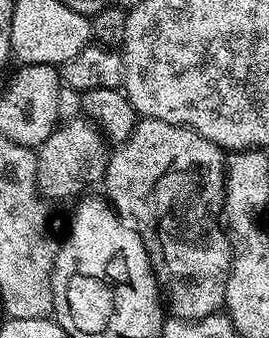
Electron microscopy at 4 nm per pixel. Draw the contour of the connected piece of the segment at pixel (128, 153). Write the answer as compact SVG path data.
M140 118L138 122L136 122L135 127L128 139L123 143L118 144L118 146L116 146L114 150L110 152L109 158L107 160L107 168L105 169L105 173L103 174L103 178L101 180L101 187L104 187L104 189L107 190L107 192L105 192L105 198L107 202L115 208L115 214L118 215L119 218L123 220L123 222L131 224L131 226L134 227L136 233L138 233L138 235L143 238L143 244L147 250L147 256L151 258L151 268L153 268L155 271L155 280L159 283L159 289L162 298L165 300L170 314L176 319L204 319L205 317L216 314L216 312L218 312L220 308L222 308L225 304L225 289L227 288L227 282L229 281L229 269L231 268L231 238L227 236L225 223L221 218L223 214L223 196L227 194L227 160L225 158L225 152L223 148L218 147L218 145L213 141L209 141L205 137L201 137L198 133L196 133L196 131L189 129L188 127L173 125L169 121L157 121L156 119Z

